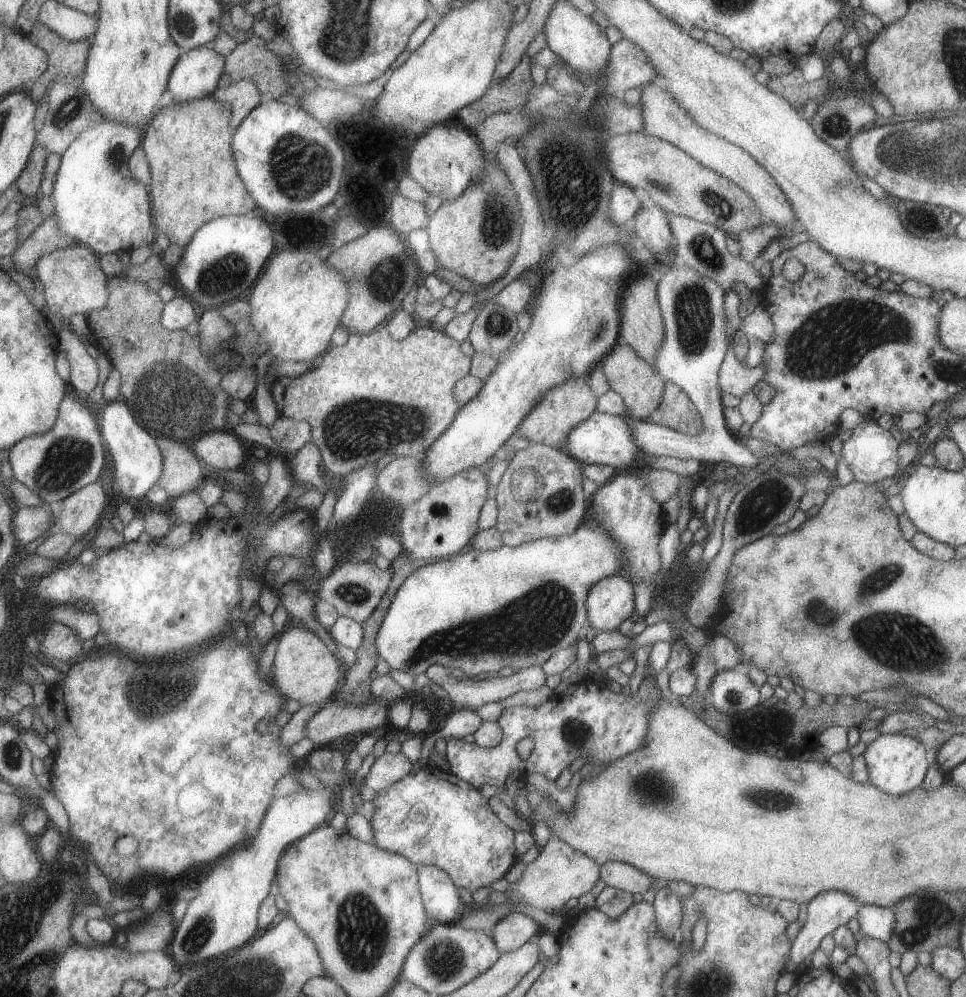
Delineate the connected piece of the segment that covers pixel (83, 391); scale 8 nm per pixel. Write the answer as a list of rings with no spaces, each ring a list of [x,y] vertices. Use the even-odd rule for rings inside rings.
[[[68,325],[57,329],[56,336],[59,340],[59,349],[65,352],[69,362],[69,385],[79,396],[85,398],[95,388],[99,378],[96,360],[87,354],[84,339],[76,337]]]

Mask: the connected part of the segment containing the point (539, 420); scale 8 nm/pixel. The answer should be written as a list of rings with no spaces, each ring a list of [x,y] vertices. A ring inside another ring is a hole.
[[[571,376],[563,384],[553,386],[540,396],[535,408],[519,424],[519,432],[529,443],[543,444],[557,450],[563,449],[567,432],[575,428],[579,422],[587,420],[595,408],[596,398],[589,389],[589,379],[586,376]]]

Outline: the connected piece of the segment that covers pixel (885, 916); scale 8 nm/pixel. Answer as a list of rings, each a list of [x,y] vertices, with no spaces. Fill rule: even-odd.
[[[866,904],[856,913],[859,923],[858,936],[871,936],[876,940],[887,942],[895,930],[895,914],[890,908]]]

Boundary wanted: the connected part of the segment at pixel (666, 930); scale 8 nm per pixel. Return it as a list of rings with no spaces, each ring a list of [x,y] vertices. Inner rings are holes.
[[[661,888],[655,893],[655,900],[652,904],[655,926],[667,940],[677,938],[681,923],[681,912],[683,904],[681,897],[675,896],[667,888]]]

